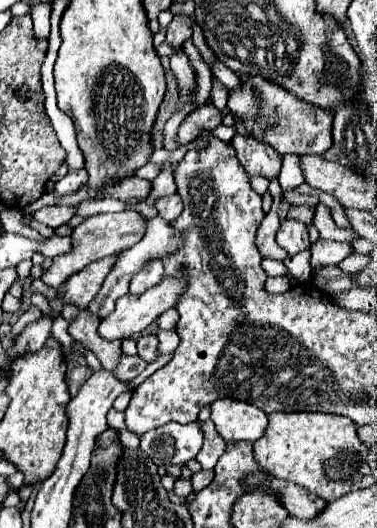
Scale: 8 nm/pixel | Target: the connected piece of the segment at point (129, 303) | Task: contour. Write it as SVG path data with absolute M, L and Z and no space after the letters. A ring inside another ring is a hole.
M164 276L162 284L156 286L156 288L150 288L146 290L144 294L126 294L122 296L118 302L116 302L116 308L112 314L108 314L106 318L102 318L100 326L98 326L98 334L104 338L104 340L124 340L124 338L130 338L134 334L140 334L146 326L150 326L164 310L172 308L178 300L178 296L184 292L186 288L186 280L178 280L178 278L170 278L170 276Z

